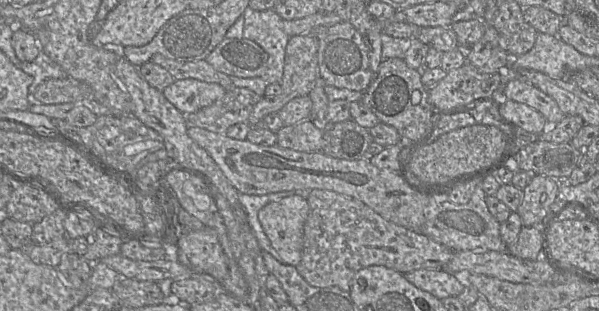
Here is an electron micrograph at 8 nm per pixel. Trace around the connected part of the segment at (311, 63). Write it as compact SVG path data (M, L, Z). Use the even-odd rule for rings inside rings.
M313 33L290 37L286 47L283 77L280 82L282 91L279 95L261 97L250 114L248 123L251 126L258 126L259 122L266 115L277 113L290 100L299 96L308 95L310 93L316 83L317 78L320 77L318 65L318 49L319 43Z

